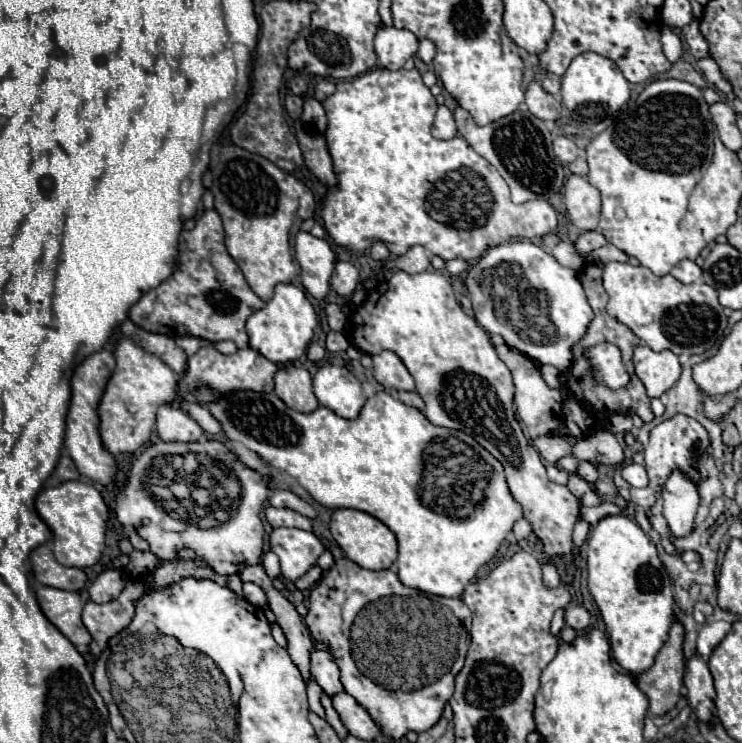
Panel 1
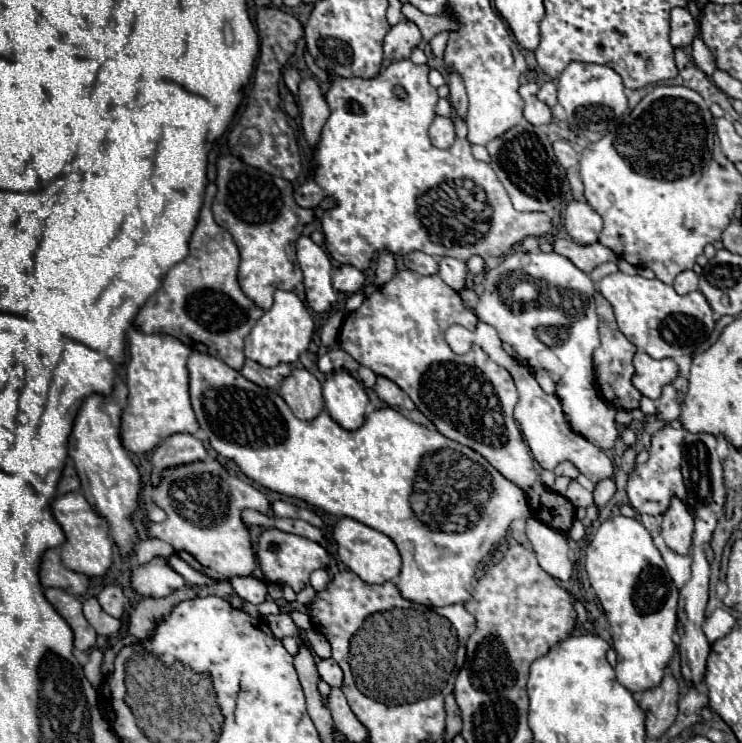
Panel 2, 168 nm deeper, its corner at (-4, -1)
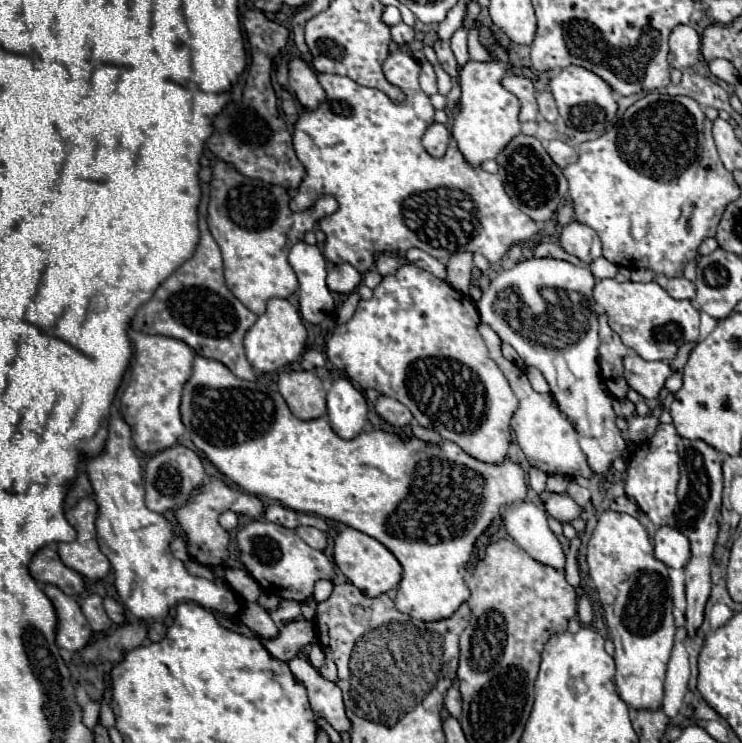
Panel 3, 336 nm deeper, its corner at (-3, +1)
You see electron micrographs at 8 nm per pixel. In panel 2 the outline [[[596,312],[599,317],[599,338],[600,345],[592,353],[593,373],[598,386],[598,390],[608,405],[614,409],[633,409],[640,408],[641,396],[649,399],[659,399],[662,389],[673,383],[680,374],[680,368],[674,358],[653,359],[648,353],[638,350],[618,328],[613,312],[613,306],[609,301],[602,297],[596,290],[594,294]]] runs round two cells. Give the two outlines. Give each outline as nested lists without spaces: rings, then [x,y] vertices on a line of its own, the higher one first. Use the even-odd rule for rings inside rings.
[[[596,290],[594,294],[596,303],[596,312],[599,317],[599,338],[600,345],[597,346],[594,353],[592,353],[593,373],[594,378],[598,386],[598,390],[603,399],[608,405],[611,405],[614,409],[626,409],[627,411],[633,411],[633,409],[640,408],[641,393],[637,391],[632,383],[633,374],[635,368],[633,368],[633,356],[637,352],[636,345],[633,345],[618,328],[615,320],[615,314],[613,312],[613,306],[609,301],[602,297],[601,293]]]
[[[637,350],[635,356],[633,356],[633,368],[635,373],[633,374],[632,383],[637,391],[641,393],[641,396],[649,397],[649,399],[659,399],[662,394],[662,389],[670,383],[673,383],[677,376],[680,374],[680,368],[674,358],[666,357],[666,359],[653,359],[648,353]]]

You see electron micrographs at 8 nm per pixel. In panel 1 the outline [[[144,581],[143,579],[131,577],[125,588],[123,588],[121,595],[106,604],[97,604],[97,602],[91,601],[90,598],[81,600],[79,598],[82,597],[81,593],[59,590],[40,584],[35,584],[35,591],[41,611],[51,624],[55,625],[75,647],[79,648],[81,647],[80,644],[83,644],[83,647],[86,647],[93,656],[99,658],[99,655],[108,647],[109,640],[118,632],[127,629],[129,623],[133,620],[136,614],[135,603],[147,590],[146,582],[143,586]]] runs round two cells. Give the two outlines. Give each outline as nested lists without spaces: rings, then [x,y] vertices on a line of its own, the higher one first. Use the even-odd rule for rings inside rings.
[[[130,578],[121,595],[106,604],[97,604],[87,598],[82,610],[82,622],[93,640],[86,649],[99,658],[108,647],[109,640],[127,629],[135,616],[135,603],[147,590],[145,580]]]
[[[35,584],[35,591],[43,614],[75,647],[87,647],[92,642],[93,637],[82,622],[85,600],[79,598],[81,593],[40,584]]]

